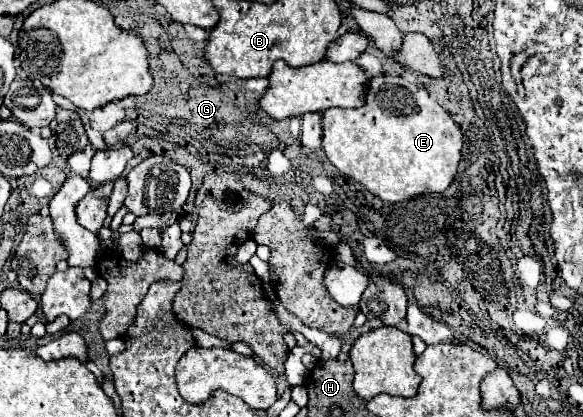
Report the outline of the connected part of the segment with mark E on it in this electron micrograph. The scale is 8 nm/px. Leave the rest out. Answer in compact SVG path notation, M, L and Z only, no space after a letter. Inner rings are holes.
M402 76L372 78L368 82L368 96L362 108L330 108L322 114L322 118L322 148L328 160L340 172L352 176L384 202L394 204L410 200L418 194L444 192L456 176L464 144L460 128L450 118L450 114L428 94L428 90L412 84ZM390 118L404 118L404 124L392 124ZM382 120L390 120L390 124L384 124Z

